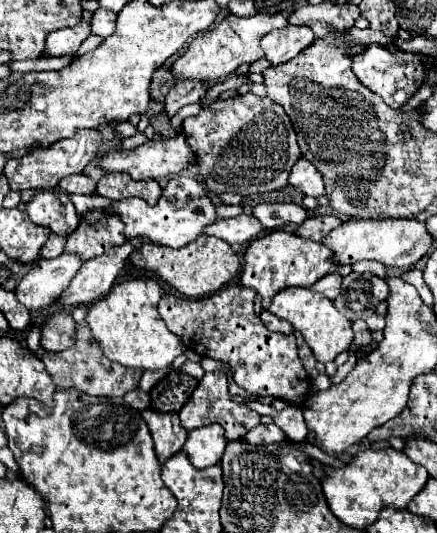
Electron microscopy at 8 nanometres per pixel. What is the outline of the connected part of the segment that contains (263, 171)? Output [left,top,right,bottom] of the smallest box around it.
[182,93,300,195]

